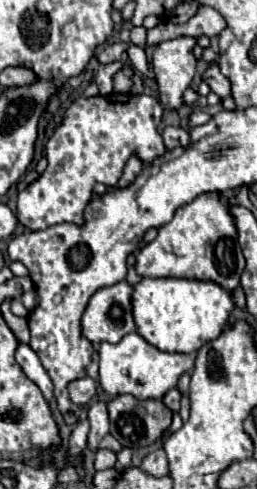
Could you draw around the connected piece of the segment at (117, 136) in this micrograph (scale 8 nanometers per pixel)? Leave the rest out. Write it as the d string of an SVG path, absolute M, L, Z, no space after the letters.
M108 94L74 100L64 114L62 124L46 142L48 168L18 194L18 220L30 230L46 230L60 222L82 222L82 212L92 198L96 182L116 186L124 164L130 156L138 156L144 164L152 164L166 152L158 134L162 106L146 94Z

